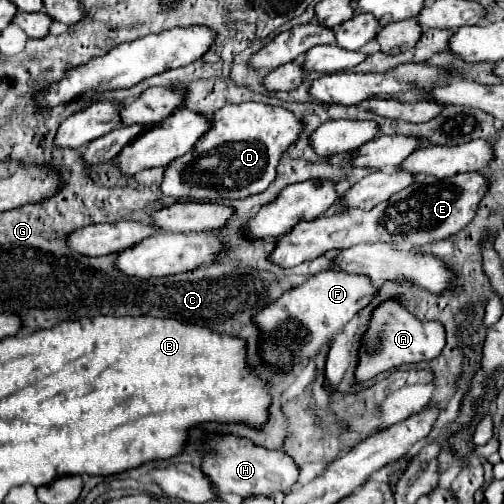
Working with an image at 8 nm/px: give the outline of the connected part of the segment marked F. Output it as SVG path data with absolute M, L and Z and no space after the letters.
M327 270L327 272L321 272L321 274L315 274L311 276L305 284L293 288L291 292L283 294L277 302L269 304L267 308L263 308L257 316L255 316L255 322L257 326L261 328L261 344L265 348L265 354L269 356L269 360L277 362L279 366L285 366L289 364L291 360L295 362L305 362L313 356L317 356L317 352L321 350L323 344L331 342L331 338L363 308L367 308L375 294L379 292L379 288L371 282L369 276L363 276L363 274L349 274L349 272L343 272L343 270Z

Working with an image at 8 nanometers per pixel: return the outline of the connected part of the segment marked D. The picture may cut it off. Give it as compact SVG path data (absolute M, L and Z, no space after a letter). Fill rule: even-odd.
M243 102L223 106L213 114L213 130L189 150L189 154L173 160L165 170L161 190L179 200L239 200L263 192L277 176L281 154L287 152L301 136L303 122L281 106L261 102Z

